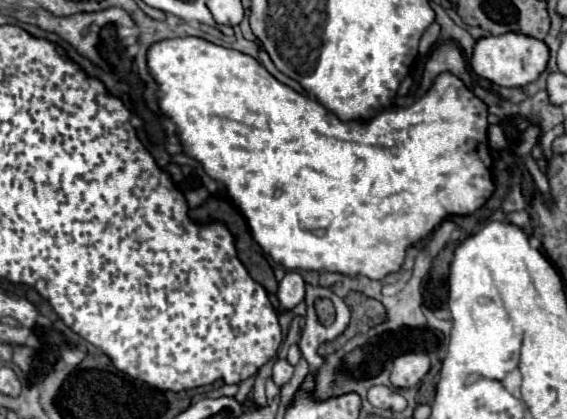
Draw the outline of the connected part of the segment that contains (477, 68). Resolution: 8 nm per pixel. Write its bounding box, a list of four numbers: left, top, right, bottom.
[469,33,549,87]

